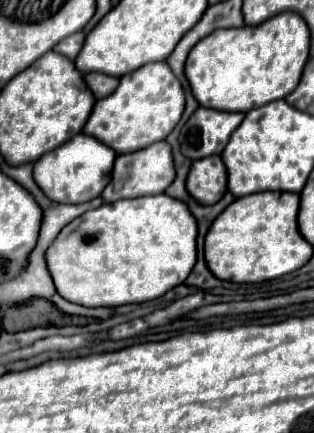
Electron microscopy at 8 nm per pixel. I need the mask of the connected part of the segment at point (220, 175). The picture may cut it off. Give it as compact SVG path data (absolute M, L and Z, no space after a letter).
M219 155L195 161L187 175L187 193L201 205L217 203L227 191L227 173Z

